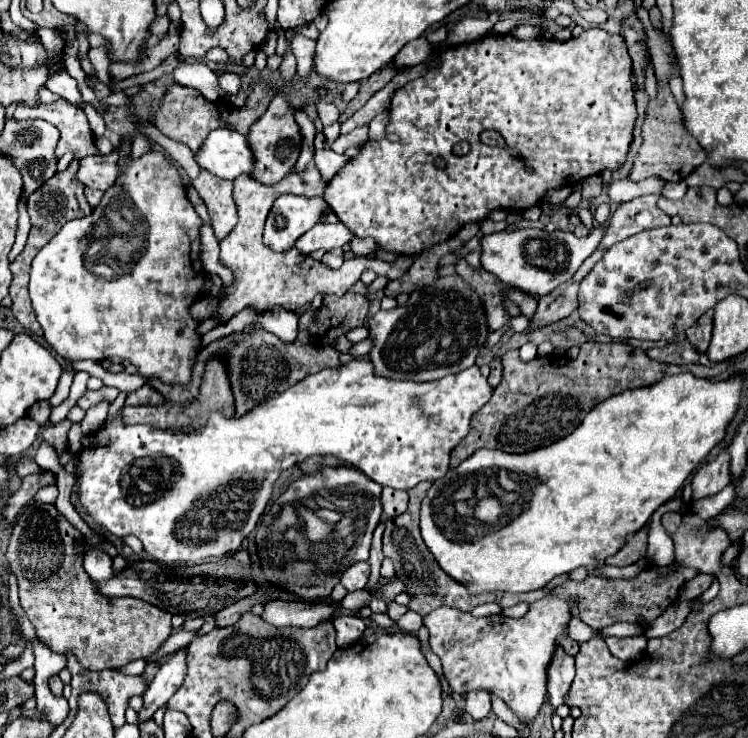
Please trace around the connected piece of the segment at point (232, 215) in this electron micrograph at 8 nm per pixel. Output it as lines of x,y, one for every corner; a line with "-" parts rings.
201,172
199,178
193,180
193,188
199,192
199,196
207,206
217,240
223,240
237,224
237,210
231,196
233,182
217,180
217,176
209,172

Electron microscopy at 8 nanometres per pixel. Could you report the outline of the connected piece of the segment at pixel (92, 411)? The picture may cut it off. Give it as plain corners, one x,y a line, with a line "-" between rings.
97,404
95,408
89,408
85,418
81,420
81,426
83,426
83,434
93,434
97,432
105,420
107,420
107,410
109,410
109,404

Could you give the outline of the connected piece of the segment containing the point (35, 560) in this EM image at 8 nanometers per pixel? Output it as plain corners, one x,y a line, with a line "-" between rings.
31,502
21,510
23,514
13,526
13,534
7,548
9,570
17,576
19,582
19,599
25,608
29,620
33,622
39,640
49,646
53,652
71,652
83,668
87,670
107,670
107,668
121,668
131,660
145,658
153,654
171,634
171,614
159,610
137,598
109,598
97,592
95,582
83,568
81,556
81,534
75,530
63,514
53,504
39,504

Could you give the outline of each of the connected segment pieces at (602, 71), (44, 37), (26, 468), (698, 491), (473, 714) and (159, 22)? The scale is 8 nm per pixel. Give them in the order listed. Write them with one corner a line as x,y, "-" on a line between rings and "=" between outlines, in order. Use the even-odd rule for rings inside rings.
591,28
585,30
581,36
571,38
567,42
557,42
557,40
547,40
547,38
533,38
533,40
517,40
511,34
487,34
481,36
473,42
467,44
459,44
459,46
449,46
449,48
441,48
439,54
439,64
435,68
429,68
425,76
415,78
411,82
407,82
405,86
401,86
393,98
391,98
391,106
389,106
389,124
385,128
385,134
397,134
399,142
389,142
387,138
383,140
369,140
367,144
363,144
359,148
359,154
355,158
351,158
351,162
347,162
335,176
333,180
327,182
325,188
325,200
331,206
331,210
337,214
337,218
357,236
371,236
377,246
397,252
397,254
407,254
413,256
417,252
429,250
431,246
445,242
447,238
451,238
453,234
457,234
461,230
463,224
467,222
483,222
491,210
495,208
505,208
505,210
525,210
529,206
535,206
547,190
551,188
561,188
563,186
571,186
587,176
593,174
601,174
605,168
609,170
617,170
627,156
629,144
633,140
633,122
635,122
635,98
633,98
633,82
631,82
631,56
627,52
625,40
621,36
615,34
607,34
605,30
599,28
-
483,130
497,130
503,138
505,144
519,152
523,158
513,158
505,148
493,148
493,146
485,146
479,136
-
461,140
467,140
471,144
471,152
465,156
455,156
453,154
453,146
-
437,156
445,156
447,160
447,168
445,170
437,170
435,168
435,158
-
525,166
531,166
533,172
529,174
525,170
=
41,28
41,30
38,29
37,31
39,32
40,39
49,58
52,58
63,51
65,40
58,30
=
19,458
17,462
15,462
15,472
17,472
17,476
21,476
21,478
25,478
25,476
29,476
29,474
37,474
41,468
35,464
35,460
31,460
31,458
=
721,450
715,460
705,462
697,468
693,476
693,498
703,498
721,492
731,482
729,472
729,452
=
477,690
477,692
467,692
465,694
465,706
463,706
465,718
471,720
481,720
491,712
491,698
487,690
=
167,16
156,17
151,23
149,30
151,34
162,36
168,32
171,20

